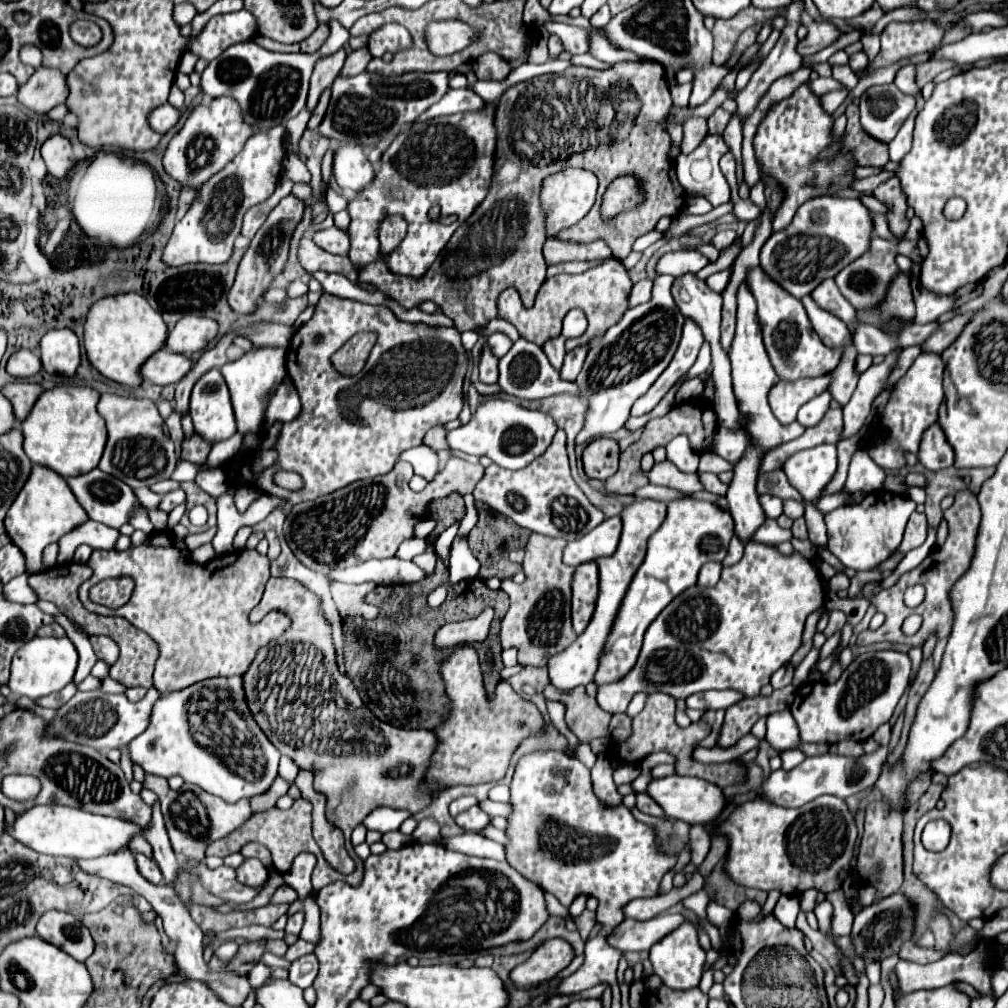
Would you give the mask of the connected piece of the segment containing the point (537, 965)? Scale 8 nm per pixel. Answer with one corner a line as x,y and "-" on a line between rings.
552,938
540,944
524,964
516,966
510,972
510,978
518,988
532,988
534,984
538,986
554,978
572,962
572,958
574,948
562,938

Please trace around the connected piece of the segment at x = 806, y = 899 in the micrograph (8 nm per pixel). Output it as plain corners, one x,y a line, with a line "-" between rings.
810,888
810,890
806,890
806,892
800,894
800,910
802,910
802,912
810,912
810,910
814,910
816,894
818,894
816,888

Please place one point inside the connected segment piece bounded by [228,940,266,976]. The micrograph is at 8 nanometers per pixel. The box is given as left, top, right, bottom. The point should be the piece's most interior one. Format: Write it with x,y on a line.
248,955

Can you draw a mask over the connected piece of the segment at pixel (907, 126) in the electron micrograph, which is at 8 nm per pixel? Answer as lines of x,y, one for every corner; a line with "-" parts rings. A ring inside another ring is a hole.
916,110
906,118
906,122
902,124
898,136
888,144
888,156
892,162
898,162
902,156
906,156
906,152
910,150
912,144
912,130
914,130
914,118
916,118

